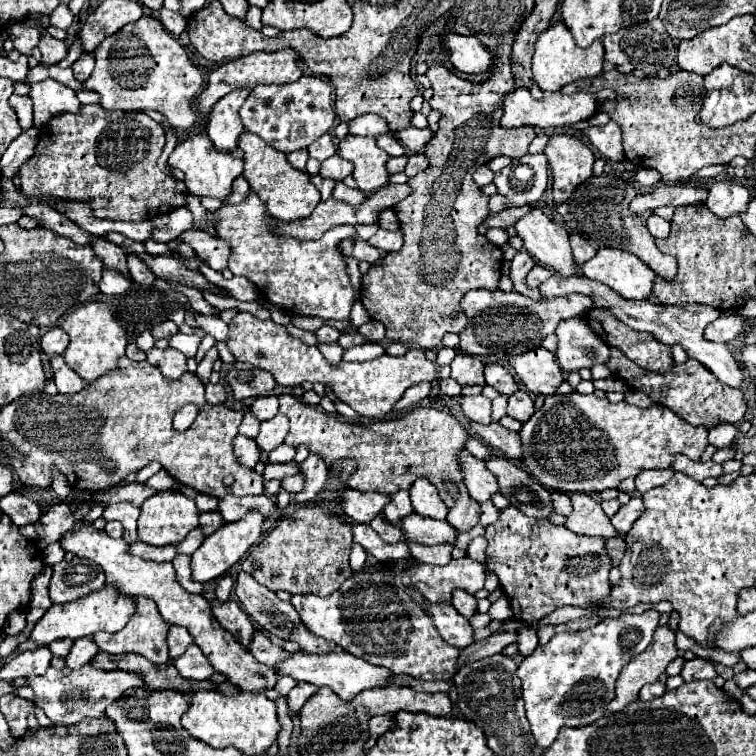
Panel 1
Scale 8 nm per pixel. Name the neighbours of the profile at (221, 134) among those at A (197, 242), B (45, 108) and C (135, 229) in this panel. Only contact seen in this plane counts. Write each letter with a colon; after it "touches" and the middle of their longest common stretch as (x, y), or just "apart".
A: apart
B: apart
C: apart

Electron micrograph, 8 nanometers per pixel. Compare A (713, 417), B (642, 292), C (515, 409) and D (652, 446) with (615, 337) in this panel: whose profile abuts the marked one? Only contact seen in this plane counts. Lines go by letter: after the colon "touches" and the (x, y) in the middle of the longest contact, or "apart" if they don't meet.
A: touches (638, 364)
B: apart
C: apart
D: apart

